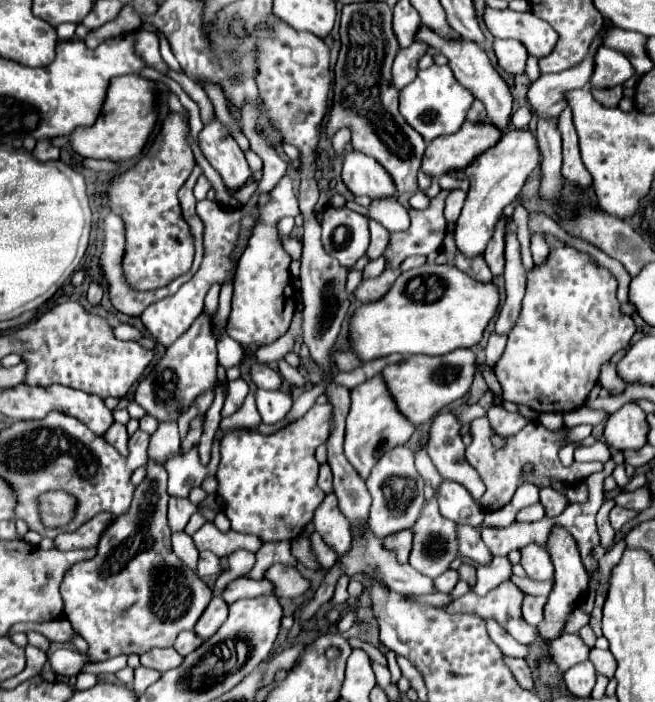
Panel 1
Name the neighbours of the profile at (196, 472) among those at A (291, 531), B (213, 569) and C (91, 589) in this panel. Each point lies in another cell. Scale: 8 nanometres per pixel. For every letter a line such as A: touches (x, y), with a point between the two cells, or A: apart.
A: touches (220, 458)
B: apart
C: touches (167, 480)

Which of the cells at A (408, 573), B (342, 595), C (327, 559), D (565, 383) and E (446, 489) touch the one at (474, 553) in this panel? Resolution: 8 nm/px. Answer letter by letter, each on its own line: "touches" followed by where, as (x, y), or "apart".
A: apart
B: apart
C: apart
D: apart
E: touches (466, 524)

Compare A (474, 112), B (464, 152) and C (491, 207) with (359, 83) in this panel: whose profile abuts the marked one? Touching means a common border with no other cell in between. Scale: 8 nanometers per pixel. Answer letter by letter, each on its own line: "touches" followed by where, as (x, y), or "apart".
A: apart
B: touches (422, 156)
C: apart

